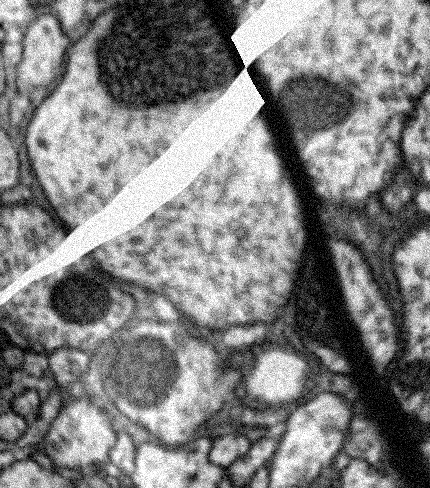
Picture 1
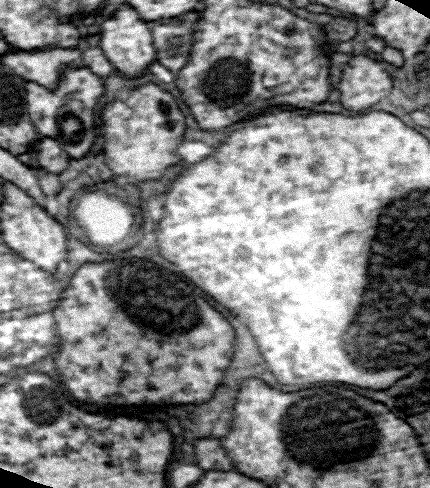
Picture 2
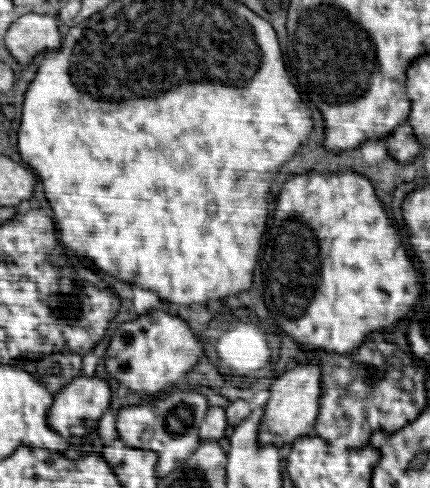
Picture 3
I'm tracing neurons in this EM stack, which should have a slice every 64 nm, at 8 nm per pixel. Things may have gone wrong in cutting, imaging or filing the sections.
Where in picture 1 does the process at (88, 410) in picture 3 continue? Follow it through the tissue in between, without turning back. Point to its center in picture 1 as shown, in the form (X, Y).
(82, 436)

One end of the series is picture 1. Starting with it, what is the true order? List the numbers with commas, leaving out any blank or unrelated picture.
1, 2, 3

